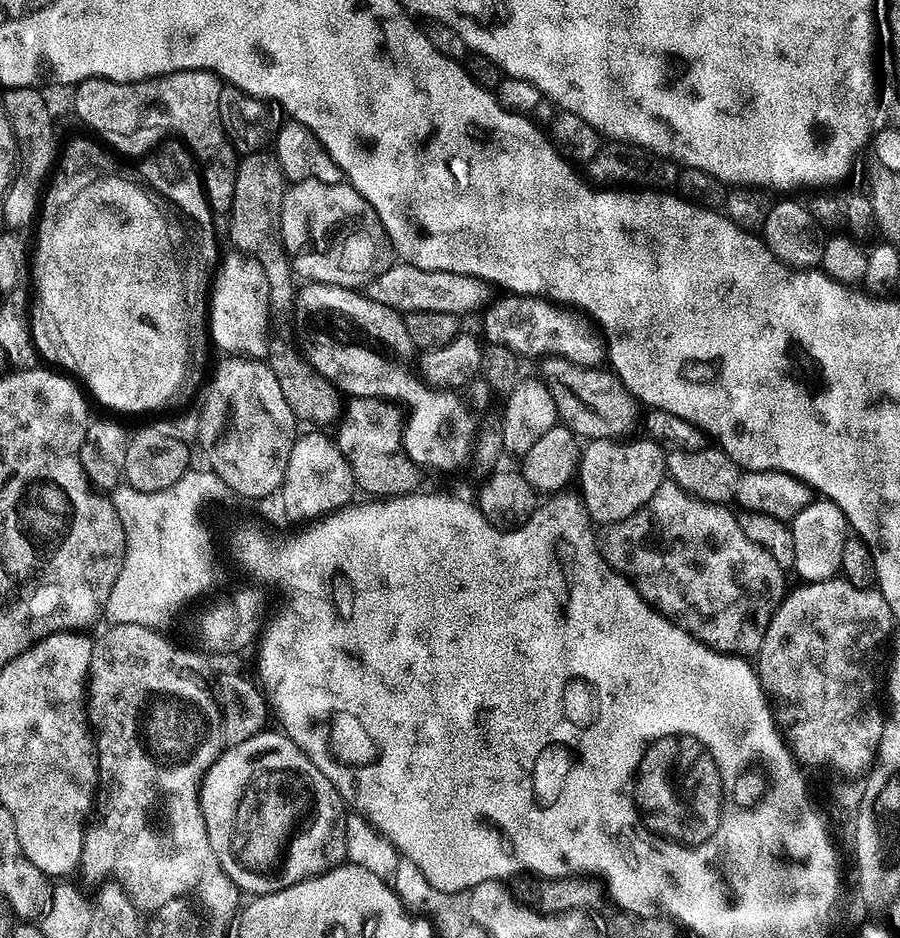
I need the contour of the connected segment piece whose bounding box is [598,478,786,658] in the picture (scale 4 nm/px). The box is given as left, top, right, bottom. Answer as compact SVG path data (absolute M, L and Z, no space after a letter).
M670 478L664 479L658 486L658 490L654 490L654 498L650 498L650 502L646 502L646 506L642 506L634 514L630 514L630 518L626 518L617 524L609 524L603 529L602 535L599 537L600 552L604 555L604 561L620 575L631 580L632 584L638 590L640 597L647 602L649 608L655 608L656 611L671 620L673 624L684 628L696 640L700 640L710 648L716 649L717 652L723 654L735 654L737 657L752 658L759 652L762 646L762 638L766 634L768 624L772 621L772 616L776 612L776 605L784 599L786 595L786 587L784 588L785 569L778 566L778 562L774 562L774 558L770 558L770 554L766 554L766 550L762 550L762 546L758 546L758 542L750 542L750 538L746 538L740 525L739 515L731 507L723 504L710 504L705 500L695 500L686 490L682 490Z

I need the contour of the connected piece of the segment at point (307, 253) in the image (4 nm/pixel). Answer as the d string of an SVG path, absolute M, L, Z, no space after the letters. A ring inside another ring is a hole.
M317 180L289 183L282 198L282 242L292 261L293 273L301 281L313 284L333 284L343 288L363 289L392 267L394 253L386 230L370 202L347 182L331 184Z

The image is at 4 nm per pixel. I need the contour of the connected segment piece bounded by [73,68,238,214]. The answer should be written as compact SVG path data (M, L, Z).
M202 68L178 70L138 82L114 82L94 76L75 85L73 113L90 131L97 132L105 145L112 144L113 150L124 156L147 157L161 143L159 132L169 132L166 133L169 137L179 138L202 169L204 189L213 213L228 214L234 202L238 153L224 133L220 117L221 87L220 77Z

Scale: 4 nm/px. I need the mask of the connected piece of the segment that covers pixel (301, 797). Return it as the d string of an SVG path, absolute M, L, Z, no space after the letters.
M260 731L254 737L225 747L224 751L220 753L220 757L210 766L210 770L206 770L204 780L200 783L200 809L202 818L206 822L206 834L210 834L210 846L214 846L214 854L218 858L222 870L234 881L241 893L252 896L265 896L271 892L286 890L298 882L320 876L323 872L329 872L331 868L345 863L348 854L346 830L344 829L346 805L337 794L330 778L326 778L326 774L322 774L322 770L318 770L318 766L314 766L314 762L310 762L310 758L306 758L303 750L292 739L284 735L283 731L270 731Z

